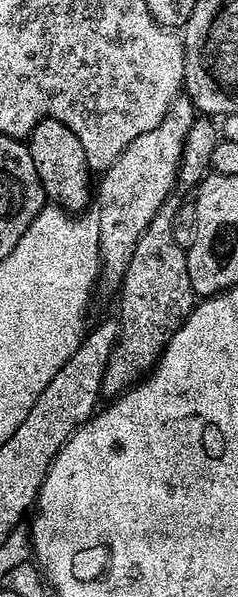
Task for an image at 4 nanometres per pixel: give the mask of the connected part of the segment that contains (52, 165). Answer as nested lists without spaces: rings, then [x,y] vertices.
[[[45,118],[32,128],[28,139],[32,164],[36,164],[36,176],[40,176],[40,184],[44,188],[47,199],[55,206],[61,206],[63,210],[82,212],[92,202],[92,171],[84,148],[80,140],[76,140],[76,132],[72,128],[64,128],[60,120]]]

